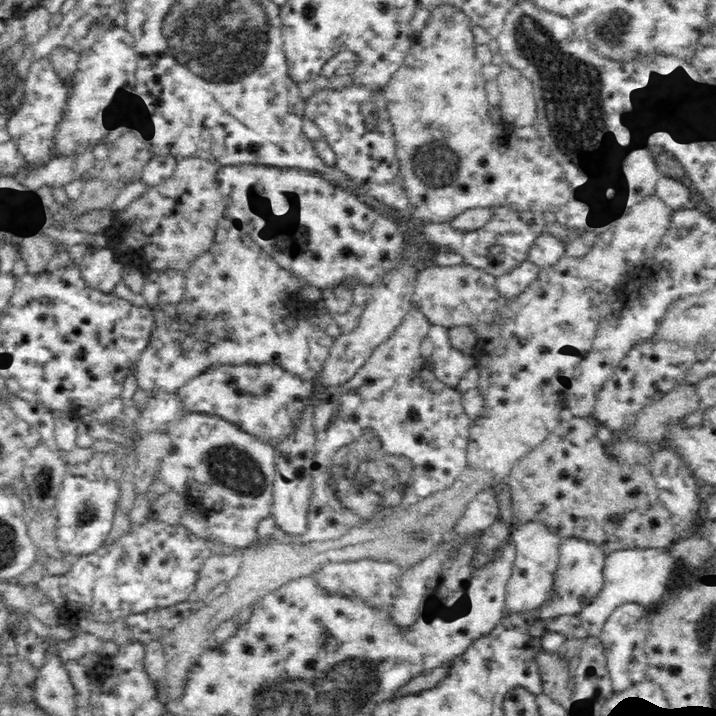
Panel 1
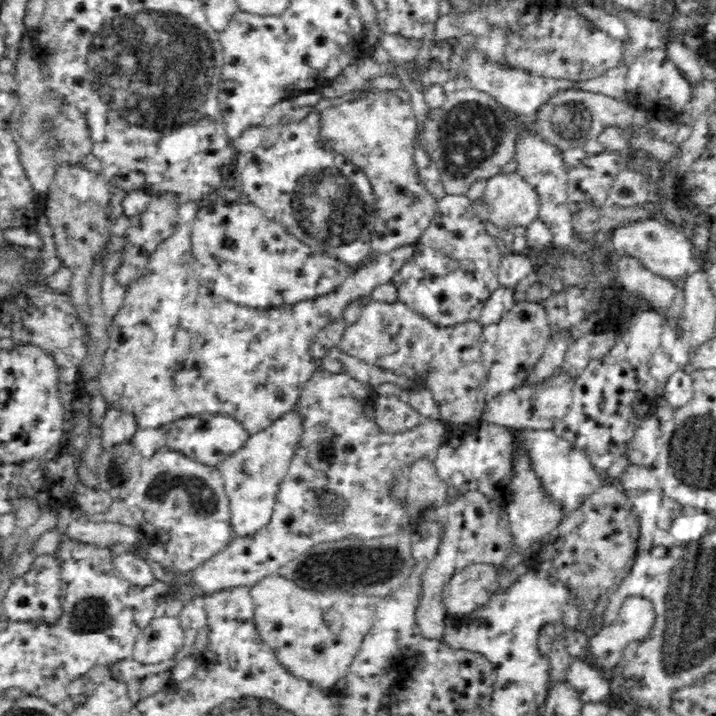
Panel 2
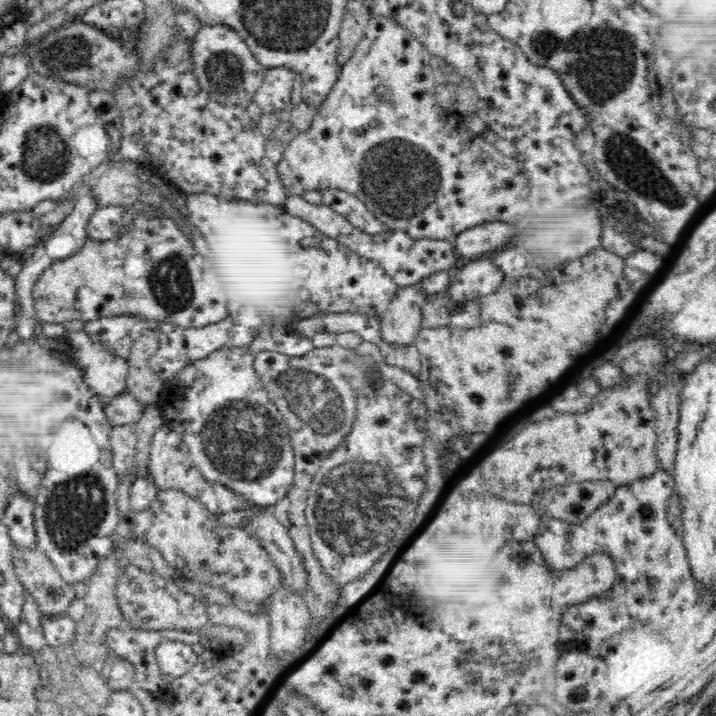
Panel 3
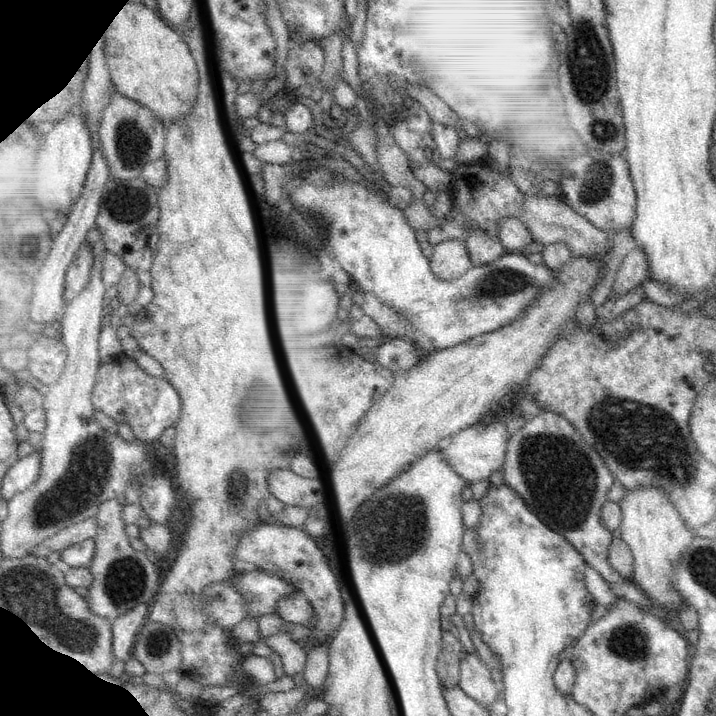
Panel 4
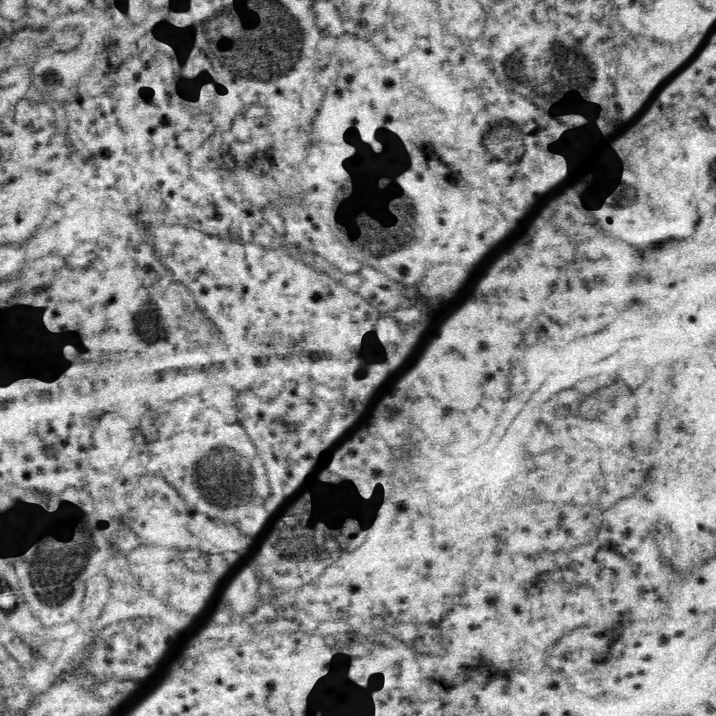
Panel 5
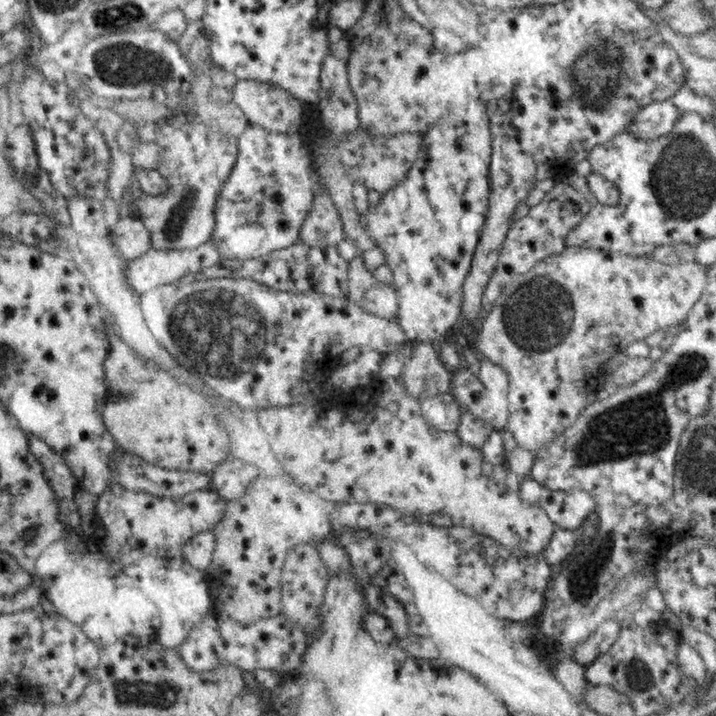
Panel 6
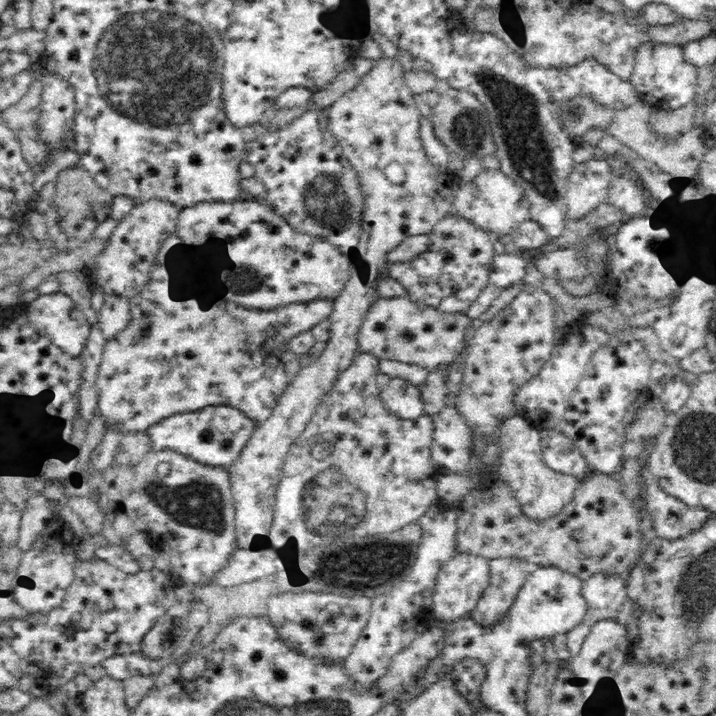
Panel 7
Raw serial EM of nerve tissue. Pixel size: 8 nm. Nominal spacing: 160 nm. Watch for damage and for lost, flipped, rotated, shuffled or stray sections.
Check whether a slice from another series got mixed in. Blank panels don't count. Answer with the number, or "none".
4

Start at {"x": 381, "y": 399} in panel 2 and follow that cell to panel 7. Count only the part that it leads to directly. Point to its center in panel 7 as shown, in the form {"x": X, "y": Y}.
{"x": 405, "y": 401}

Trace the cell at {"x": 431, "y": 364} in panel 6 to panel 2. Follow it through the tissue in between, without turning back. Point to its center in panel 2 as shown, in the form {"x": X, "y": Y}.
{"x": 390, "y": 335}

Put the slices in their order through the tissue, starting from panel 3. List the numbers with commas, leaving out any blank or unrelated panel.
3, 5, 6, 1, 7, 2

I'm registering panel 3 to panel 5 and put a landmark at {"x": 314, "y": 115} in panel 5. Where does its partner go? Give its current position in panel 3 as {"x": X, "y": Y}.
{"x": 339, "y": 85}

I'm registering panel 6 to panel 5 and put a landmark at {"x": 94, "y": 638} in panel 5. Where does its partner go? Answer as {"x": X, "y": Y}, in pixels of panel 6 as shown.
{"x": 78, "y": 114}

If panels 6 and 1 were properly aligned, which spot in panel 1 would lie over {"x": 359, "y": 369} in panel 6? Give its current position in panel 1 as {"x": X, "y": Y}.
{"x": 443, "y": 344}

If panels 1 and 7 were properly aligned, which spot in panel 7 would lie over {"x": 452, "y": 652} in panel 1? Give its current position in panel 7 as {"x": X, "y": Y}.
{"x": 425, "y": 676}

